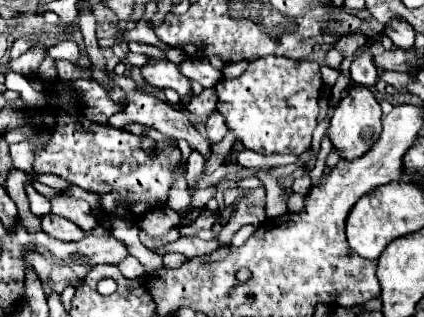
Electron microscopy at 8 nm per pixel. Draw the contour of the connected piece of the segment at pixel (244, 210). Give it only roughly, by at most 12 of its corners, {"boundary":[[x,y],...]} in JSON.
{"boundary":[[260,186],[234,204],[220,230],[220,244],[244,224],[266,220],[266,190]]}

